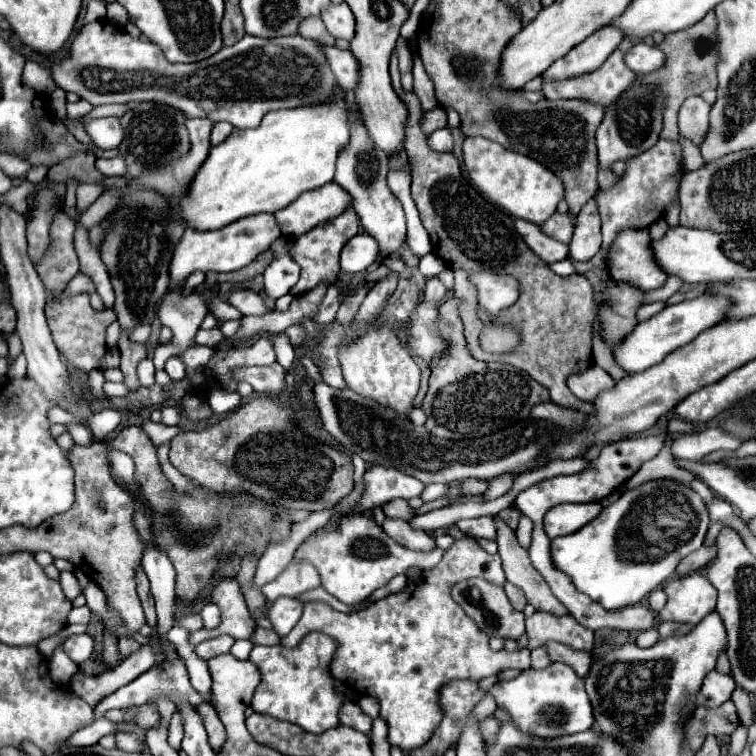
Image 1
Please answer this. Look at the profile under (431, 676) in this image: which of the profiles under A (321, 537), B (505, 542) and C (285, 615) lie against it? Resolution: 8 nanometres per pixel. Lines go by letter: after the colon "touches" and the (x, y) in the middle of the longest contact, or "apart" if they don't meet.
A: touches (435, 564)
B: touches (502, 567)
C: touches (296, 623)

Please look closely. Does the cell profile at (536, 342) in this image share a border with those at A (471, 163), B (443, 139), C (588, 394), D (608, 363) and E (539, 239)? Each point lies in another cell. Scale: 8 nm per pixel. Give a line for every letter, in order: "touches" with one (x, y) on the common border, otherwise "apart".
A: touches (483, 193)
B: touches (435, 149)
C: touches (572, 391)
D: touches (593, 342)
E: touches (528, 245)

